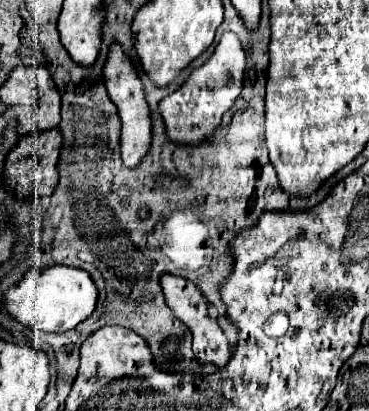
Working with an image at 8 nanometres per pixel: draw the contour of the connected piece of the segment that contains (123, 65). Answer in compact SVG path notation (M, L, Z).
M110 45L106 63L102 67L102 75L104 75L104 85L108 91L108 97L118 107L118 113L122 119L122 137L120 137L122 163L126 167L136 167L140 163L140 159L148 153L148 147L150 147L150 117L148 117L148 105L144 101L142 83L134 71L132 61L128 59L128 55L122 51L120 45Z

